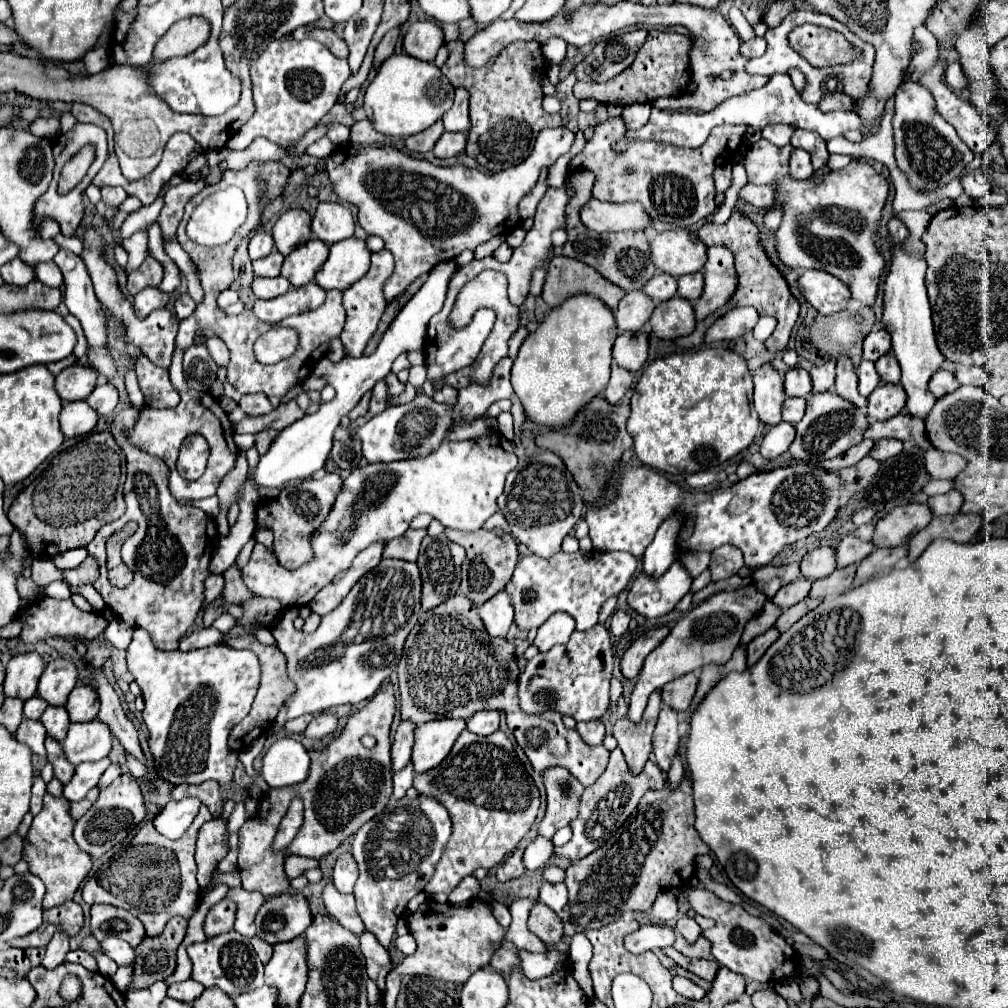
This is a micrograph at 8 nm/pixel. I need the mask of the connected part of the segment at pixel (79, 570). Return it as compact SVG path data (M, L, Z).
M86 556L86 560L80 564L80 566L76 566L76 568L72 568L72 570L66 570L64 572L64 576L66 576L66 582L70 584L70 586L78 586L78 584L92 584L96 578L98 578L98 562L96 562L96 558L94 556Z

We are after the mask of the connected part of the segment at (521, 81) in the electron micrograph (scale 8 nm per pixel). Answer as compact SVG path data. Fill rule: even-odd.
M462 40L446 42L446 48L448 48L448 60L442 68L444 76L452 82L452 86L462 86L470 94L472 128L468 132L466 154L472 156L478 164L482 164L490 172L500 172L500 170L512 168L512 166L524 162L526 156L530 156L530 152L534 148L534 140L542 128L562 126L562 116L558 116L558 114L552 116L552 114L544 112L544 108L542 108L544 94L540 88L540 78L544 74L548 74L550 64L544 58L542 46L538 42L530 40L530 42L510 44L496 60L492 60L492 64L488 64L488 68L464 68L464 60L462 60L464 58L464 42Z

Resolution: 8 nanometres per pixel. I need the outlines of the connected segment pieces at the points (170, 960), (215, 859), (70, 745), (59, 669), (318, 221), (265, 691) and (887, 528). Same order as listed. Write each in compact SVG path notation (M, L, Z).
M172 918L160 938L144 938L136 946L132 988L148 988L158 980L168 980L176 968L176 948L186 936L186 920Z
M212 818L208 820L200 832L196 842L196 864L198 864L198 884L200 888L206 888L212 880L212 874L218 866L218 862L228 854L228 822L224 818Z
M98 720L84 722L84 724L70 724L68 736L62 742L66 758L78 766L82 762L96 762L110 754L112 734L108 732L106 724Z
M52 660L46 670L42 672L40 684L38 684L38 696L46 700L50 706L64 706L68 700L68 694L76 686L78 670L68 660Z
M320 202L312 218L312 234L326 244L354 236L354 228L356 222L352 210L340 202Z
M244 636L244 638L234 638L234 640L228 640L228 646L236 648L236 650L252 650L256 652L256 656L260 658L260 664L262 664L262 682L260 682L260 688L258 688L258 694L254 698L254 704L252 704L252 710L250 714L238 722L232 732L230 732L230 738L228 738L228 744L234 752L244 752L250 748L250 744L260 736L264 734L262 730L270 728L278 710L284 706L286 698L292 696L296 692L296 684L288 678L288 670L286 670L286 656L274 648L274 646L264 646L260 644L254 636Z
M904 504L894 508L882 520L876 522L872 544L878 548L896 548L906 544L906 540L928 526L932 520L932 512L926 504Z

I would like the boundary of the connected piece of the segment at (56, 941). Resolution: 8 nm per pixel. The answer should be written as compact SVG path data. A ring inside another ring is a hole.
M56 932L56 936L50 940L50 944L46 946L46 956L42 960L42 966L46 970L54 970L56 966L60 966L66 960L70 946L68 946L68 936L64 936L64 932Z

